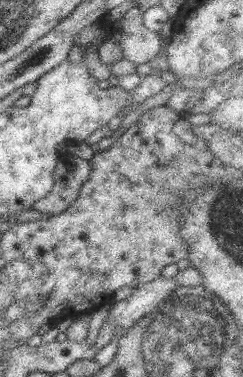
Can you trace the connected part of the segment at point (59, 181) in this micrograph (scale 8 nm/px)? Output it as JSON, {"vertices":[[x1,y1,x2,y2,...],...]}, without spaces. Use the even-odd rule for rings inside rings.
{"vertices":[[68,152,58,155,56,168,52,173,54,185,48,195,33,203,31,210,45,213,45,216,64,213,73,200,78,198,80,185,89,178,89,172,88,161]]}

